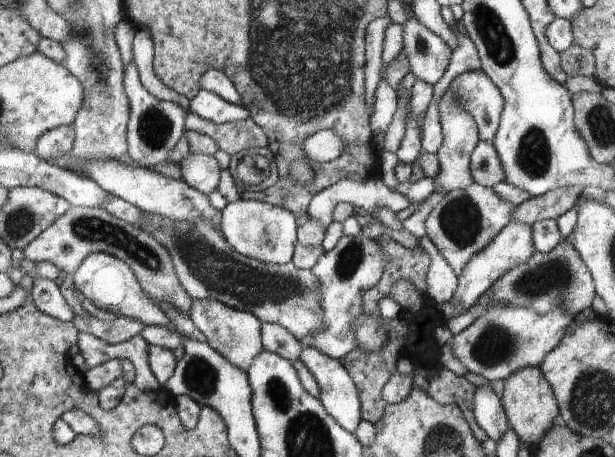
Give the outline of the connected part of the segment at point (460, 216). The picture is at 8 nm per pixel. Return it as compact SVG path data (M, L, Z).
M474 182L468 189L446 192L442 201L430 211L428 219L424 222L425 235L434 243L460 279L466 263L488 243L492 243L492 239L498 237L501 229L511 222L510 215L516 207L518 205L500 199L500 195L492 188Z

